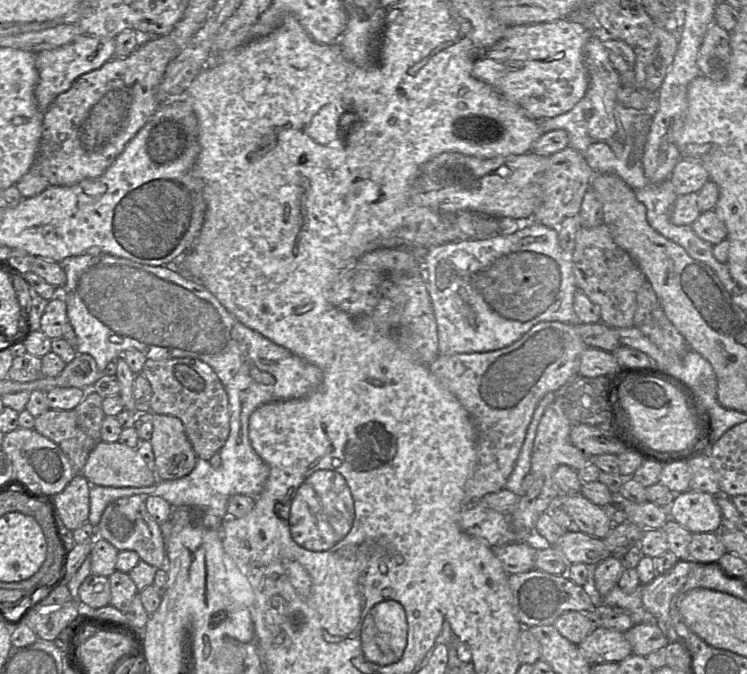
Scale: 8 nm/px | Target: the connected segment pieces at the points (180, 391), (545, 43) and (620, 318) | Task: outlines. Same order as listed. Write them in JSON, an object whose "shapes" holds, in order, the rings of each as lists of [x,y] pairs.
{"shapes":[[[[193,358],[147,359],[141,373],[152,387],[150,411],[180,419],[197,458],[210,460],[224,445],[230,430],[228,398],[213,369]]],[[[569,19],[508,27],[505,35],[473,63],[473,76],[501,93],[532,119],[543,120],[570,111],[585,95],[588,73],[584,64],[584,46],[591,32]]],[[[604,223],[577,231],[572,261],[577,288],[599,306],[601,322],[611,328],[633,327],[637,294],[646,277],[632,257],[613,241]]]]}

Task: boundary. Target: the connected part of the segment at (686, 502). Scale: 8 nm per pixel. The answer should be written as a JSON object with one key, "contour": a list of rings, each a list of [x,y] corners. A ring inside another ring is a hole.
{"contour":[[[688,490],[678,493],[669,508],[664,508],[668,511],[669,518],[679,523],[692,534],[694,533],[716,533],[722,528],[721,510],[717,503],[715,495]]]}

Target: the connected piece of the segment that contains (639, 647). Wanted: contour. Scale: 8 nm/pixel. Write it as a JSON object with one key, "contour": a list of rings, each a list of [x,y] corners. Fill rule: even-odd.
{"contour":[[[637,624],[625,631],[624,636],[632,647],[635,655],[648,654],[664,649],[669,640],[663,630],[656,624]]]}

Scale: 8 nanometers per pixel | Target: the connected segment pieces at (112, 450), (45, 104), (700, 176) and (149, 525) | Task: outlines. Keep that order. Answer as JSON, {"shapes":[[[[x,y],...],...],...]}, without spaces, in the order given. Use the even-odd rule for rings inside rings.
{"shapes":[[[[99,441],[90,452],[81,474],[91,485],[148,487],[157,480],[135,448],[117,442]]],[[[83,35],[61,47],[44,50],[35,54],[38,82],[34,90],[34,97],[38,109],[45,113],[54,100],[67,91],[83,74],[99,69],[114,58],[115,40],[108,37]]],[[[682,158],[669,178],[678,196],[697,193],[709,181],[709,175],[700,161]]],[[[148,496],[122,497],[108,504],[96,526],[96,536],[111,543],[118,551],[135,551],[140,561],[158,569],[166,565],[166,551],[160,525],[151,518],[146,509],[145,499]]]]}

